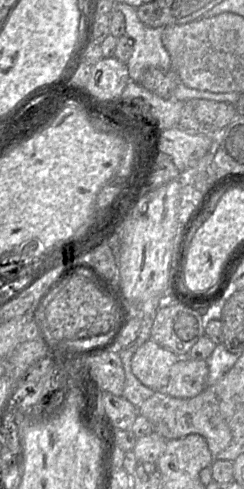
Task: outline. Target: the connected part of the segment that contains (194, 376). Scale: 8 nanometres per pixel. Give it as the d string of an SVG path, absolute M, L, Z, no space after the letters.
M183 357L172 366L167 385L154 392L162 392L176 398L191 398L198 395L206 388L207 376L208 366L205 360L194 360L188 357Z

